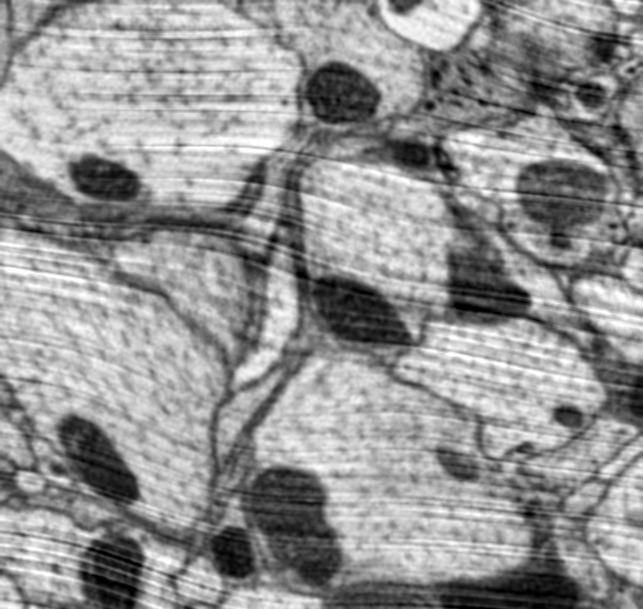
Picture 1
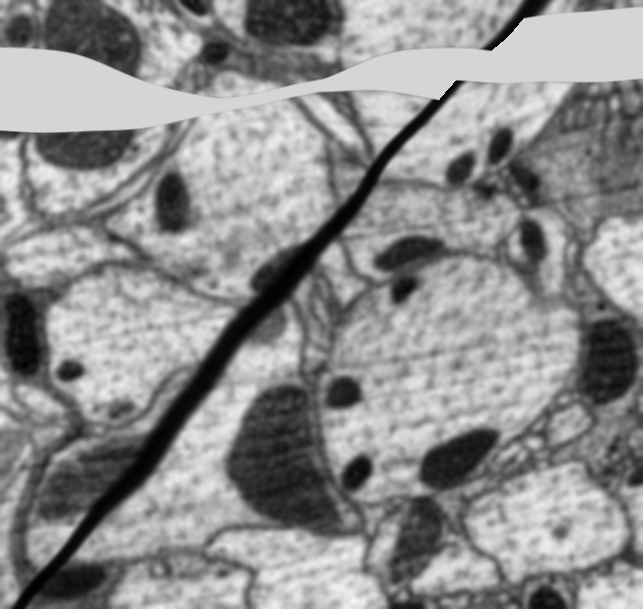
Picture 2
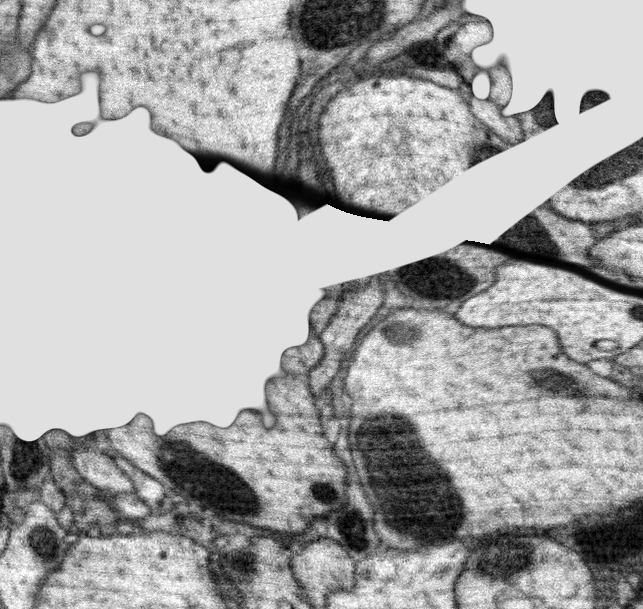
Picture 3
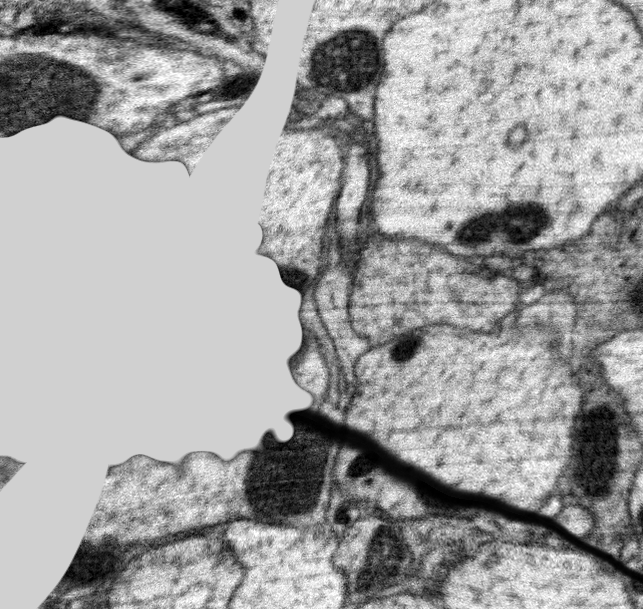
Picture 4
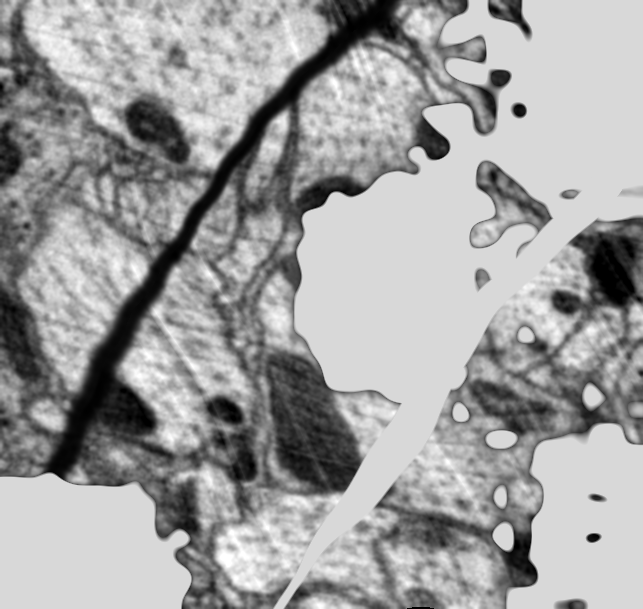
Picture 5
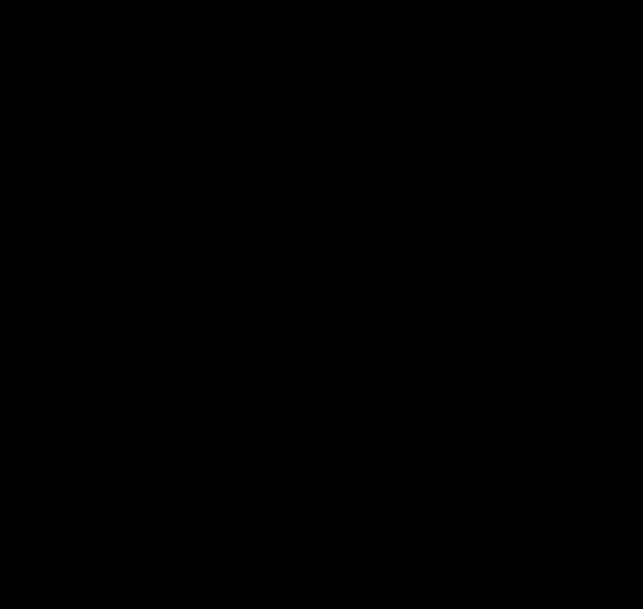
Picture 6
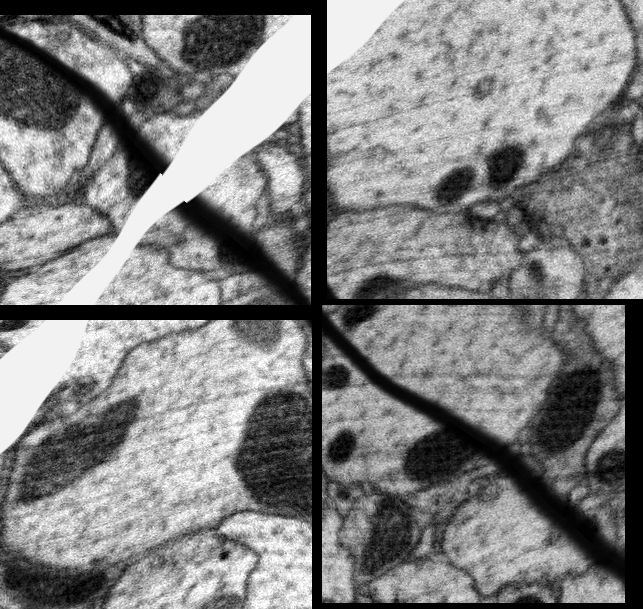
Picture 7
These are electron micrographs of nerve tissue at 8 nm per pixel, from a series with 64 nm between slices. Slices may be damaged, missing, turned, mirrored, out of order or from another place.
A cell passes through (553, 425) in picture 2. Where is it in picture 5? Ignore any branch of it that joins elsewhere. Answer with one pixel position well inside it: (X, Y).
(44, 412)

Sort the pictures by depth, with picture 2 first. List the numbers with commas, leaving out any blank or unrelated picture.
2, 7, 4, 5, 3, 1

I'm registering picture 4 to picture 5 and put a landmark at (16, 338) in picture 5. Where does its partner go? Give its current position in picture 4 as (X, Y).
(600, 442)

